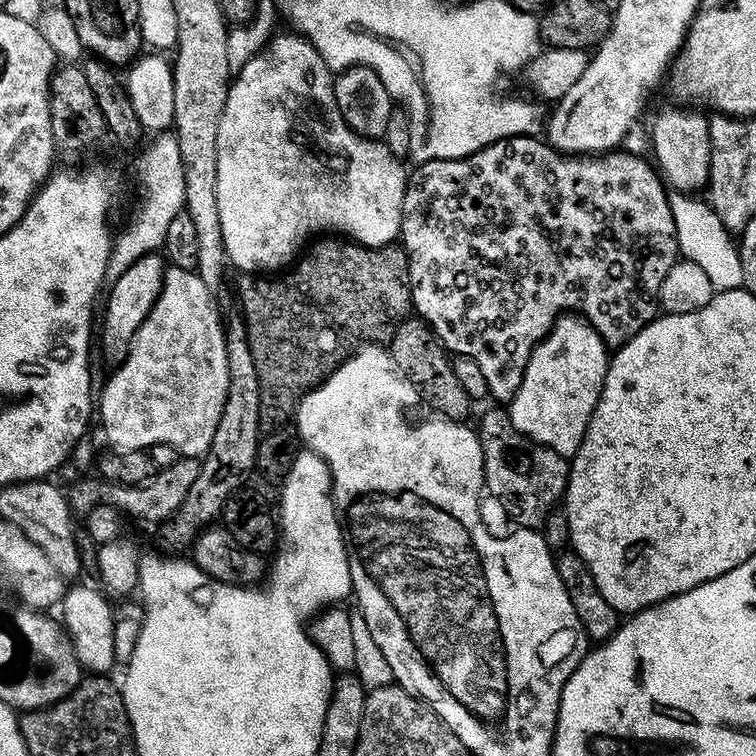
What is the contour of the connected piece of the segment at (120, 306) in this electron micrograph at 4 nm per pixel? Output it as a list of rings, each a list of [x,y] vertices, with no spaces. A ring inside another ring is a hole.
[[[151,254],[138,258],[136,262],[120,278],[110,284],[106,295],[102,300],[102,308],[104,304],[104,321],[98,324],[98,348],[100,344],[100,352],[104,355],[104,360],[111,366],[119,366],[126,358],[126,354],[130,354],[130,342],[134,342],[134,334],[138,334],[138,326],[142,326],[142,322],[150,314],[150,310],[154,306],[154,302],[158,302],[158,294],[164,285],[164,269],[166,260],[163,255]]]

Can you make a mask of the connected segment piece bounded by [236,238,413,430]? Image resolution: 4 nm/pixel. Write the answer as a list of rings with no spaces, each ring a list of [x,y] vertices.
[[[320,238],[315,243],[309,256],[301,255],[298,263],[283,274],[244,274],[236,284],[254,370],[258,370],[260,426],[264,430],[287,425],[284,423],[293,419],[301,396],[323,384],[361,346],[380,346],[391,341],[394,330],[413,311],[408,256],[403,247],[390,243],[382,248],[366,248],[344,238]]]

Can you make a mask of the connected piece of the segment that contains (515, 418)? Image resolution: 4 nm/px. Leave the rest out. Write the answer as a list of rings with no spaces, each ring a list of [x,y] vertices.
[[[565,314],[530,354],[516,397],[510,402],[512,425],[523,436],[571,458],[582,446],[586,426],[598,406],[610,359],[609,345],[579,314]]]

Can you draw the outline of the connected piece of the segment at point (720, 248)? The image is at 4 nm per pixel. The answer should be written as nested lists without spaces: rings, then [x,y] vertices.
[[[676,194],[671,197],[676,241],[680,247],[680,256],[698,262],[702,270],[710,277],[713,289],[738,288],[744,284],[740,249],[733,233],[728,231],[712,212],[711,204],[692,194]]]

